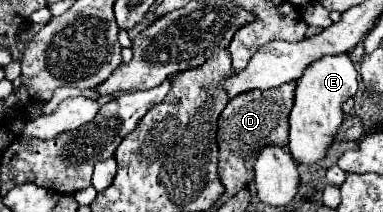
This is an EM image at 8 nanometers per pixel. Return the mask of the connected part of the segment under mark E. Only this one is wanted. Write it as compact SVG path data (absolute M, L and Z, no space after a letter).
M347 53L343 57L321 57L305 69L303 77L297 81L295 105L289 115L289 149L297 163L311 167L327 157L337 129L343 123L343 103L357 93L357 77L359 75Z

